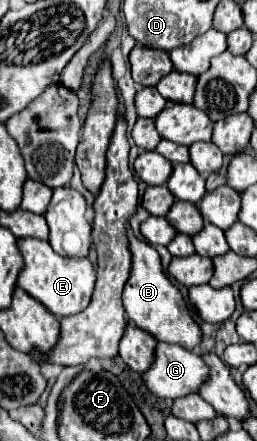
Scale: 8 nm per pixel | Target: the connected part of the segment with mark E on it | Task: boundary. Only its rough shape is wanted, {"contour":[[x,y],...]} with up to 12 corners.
{"contour":[[18,239],[18,285],[52,315],[90,305],[96,271],[48,241]]}

